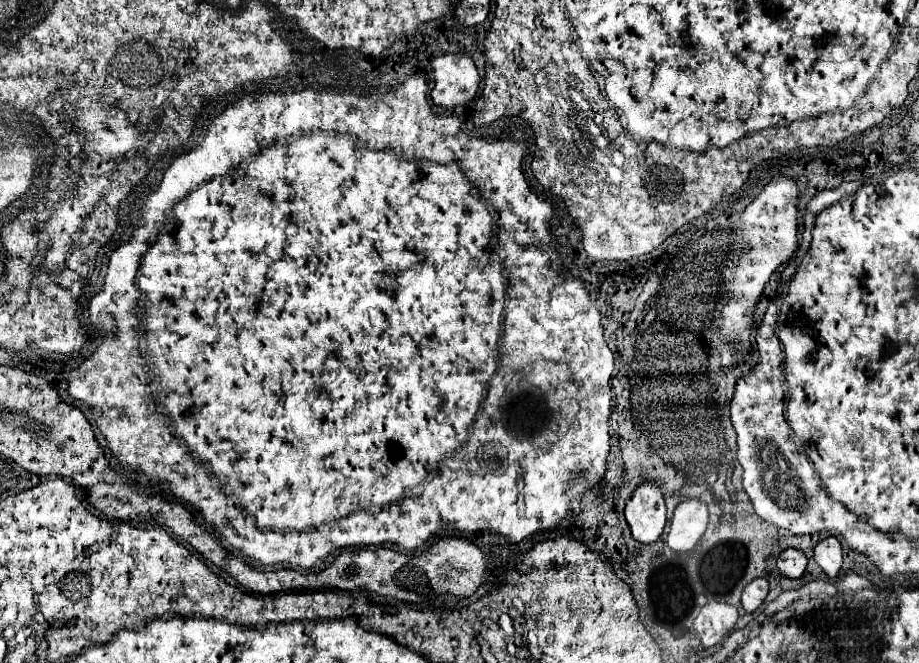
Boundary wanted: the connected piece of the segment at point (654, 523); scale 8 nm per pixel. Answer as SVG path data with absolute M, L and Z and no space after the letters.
M642 481L626 501L626 521L640 543L654 543L666 525L666 505L658 481Z

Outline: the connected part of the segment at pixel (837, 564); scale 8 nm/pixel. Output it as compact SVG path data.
M826 537L822 539L816 549L814 549L814 559L816 563L824 569L824 573L834 579L840 573L842 567L842 547L836 537Z

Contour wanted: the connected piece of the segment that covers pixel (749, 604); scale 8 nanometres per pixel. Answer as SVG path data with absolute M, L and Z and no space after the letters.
M754 579L750 585L746 585L746 589L742 591L742 609L748 613L756 611L764 603L768 589L770 585L766 579Z

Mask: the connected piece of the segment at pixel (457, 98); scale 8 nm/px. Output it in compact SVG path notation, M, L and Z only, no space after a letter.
M452 53L442 55L432 61L434 89L430 93L434 105L452 109L456 105L466 105L474 99L480 77L474 61L468 55Z

